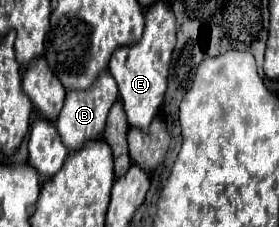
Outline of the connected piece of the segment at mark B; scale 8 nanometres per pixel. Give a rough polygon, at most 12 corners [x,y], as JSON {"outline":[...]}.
{"outline":[[117,83],[67,91],[55,125],[71,153],[103,137]]}

